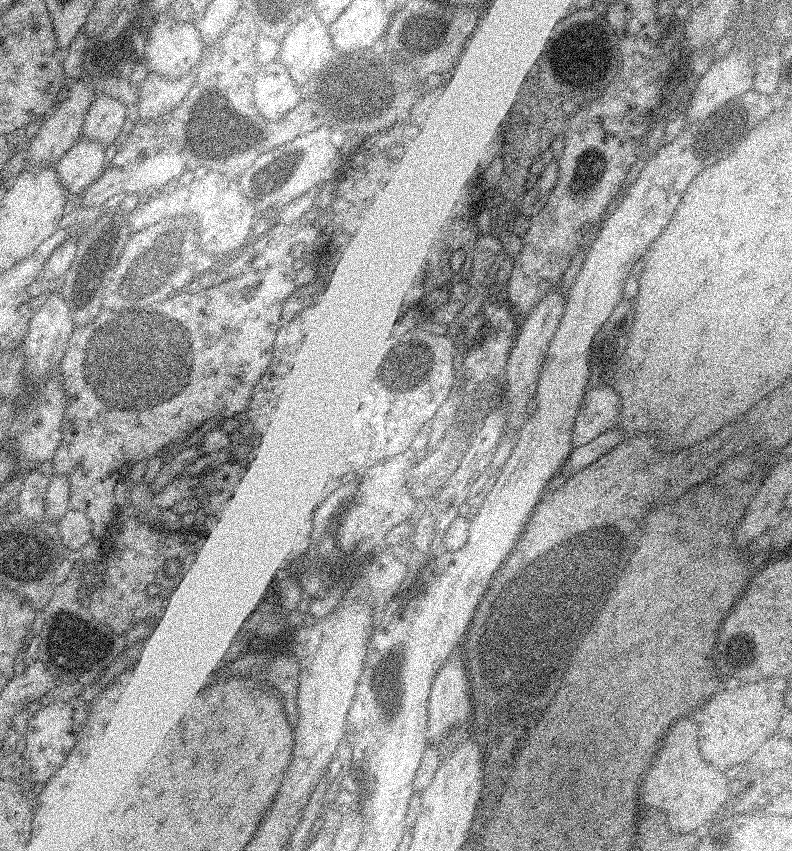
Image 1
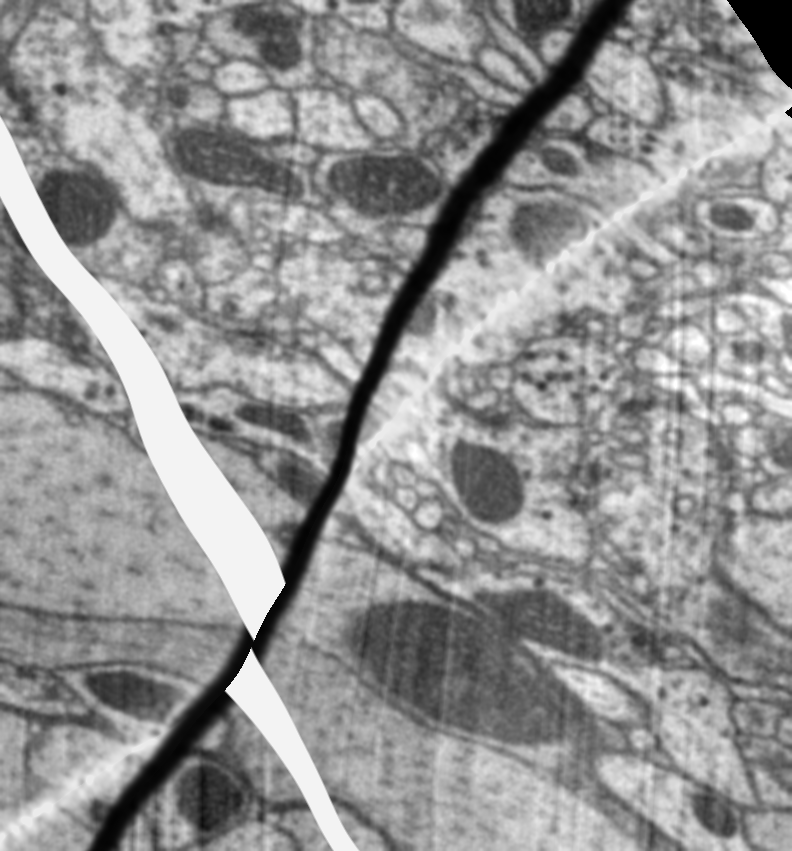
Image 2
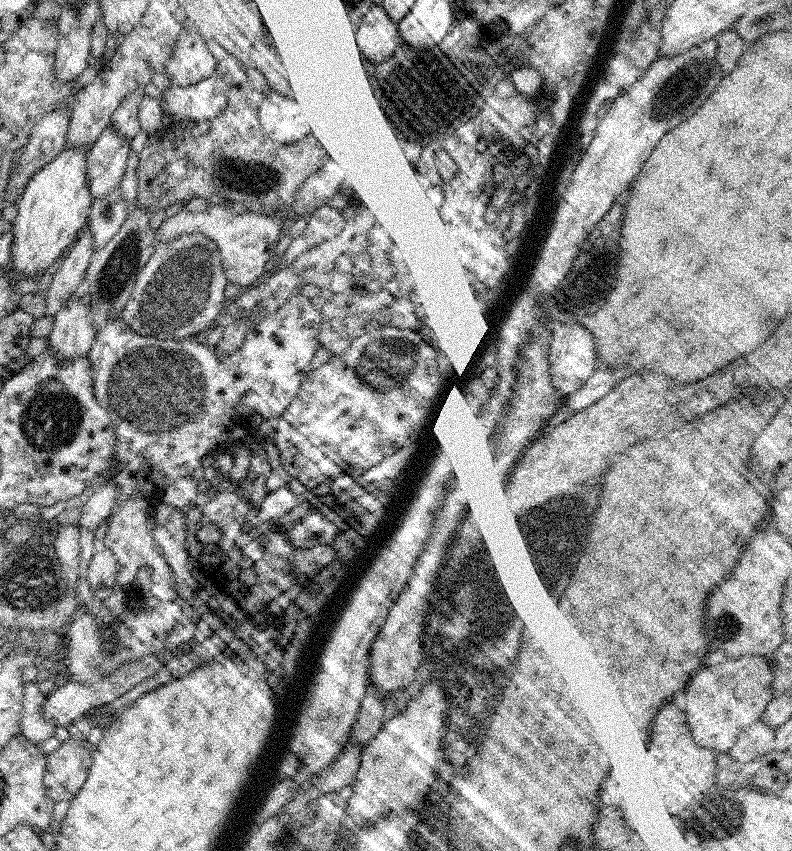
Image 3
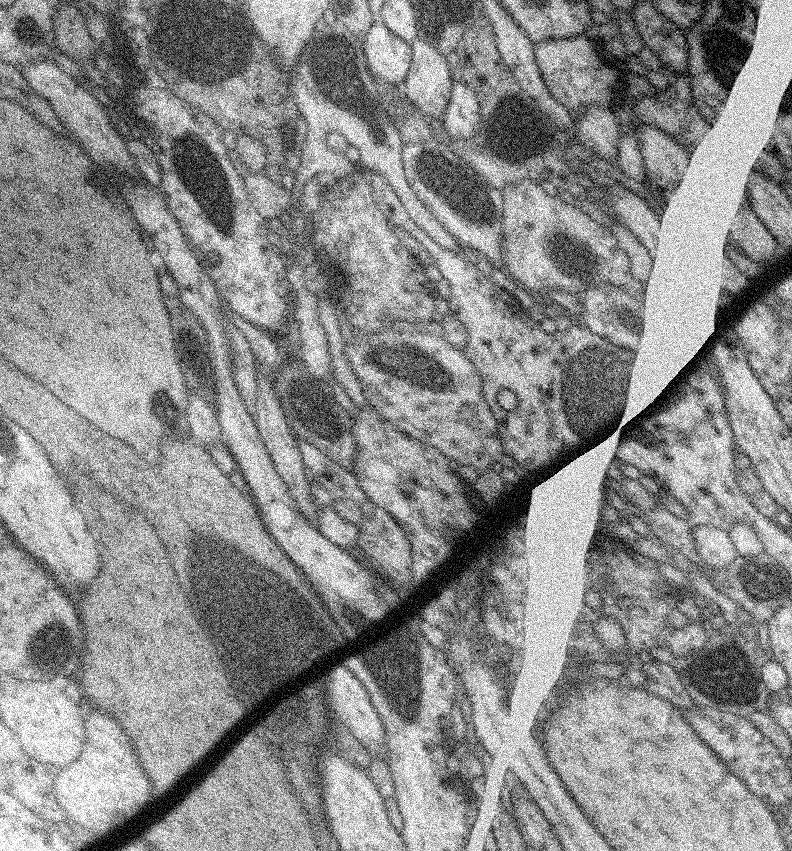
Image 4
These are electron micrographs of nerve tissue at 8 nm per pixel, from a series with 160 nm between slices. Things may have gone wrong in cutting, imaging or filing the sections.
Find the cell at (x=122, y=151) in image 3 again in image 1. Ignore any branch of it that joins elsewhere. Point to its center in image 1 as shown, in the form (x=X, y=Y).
(x=86, y=163)

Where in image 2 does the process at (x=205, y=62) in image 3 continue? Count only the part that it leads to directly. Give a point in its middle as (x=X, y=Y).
(x=435, y=17)

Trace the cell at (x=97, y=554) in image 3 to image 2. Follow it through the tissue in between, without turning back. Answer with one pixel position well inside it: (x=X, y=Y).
(x=687, y=344)

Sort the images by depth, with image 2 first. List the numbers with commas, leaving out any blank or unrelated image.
2, 4, 1, 3

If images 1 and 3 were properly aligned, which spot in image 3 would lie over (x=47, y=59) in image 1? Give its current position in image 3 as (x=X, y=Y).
(x=65, y=75)

